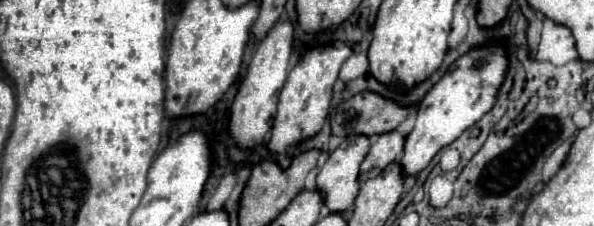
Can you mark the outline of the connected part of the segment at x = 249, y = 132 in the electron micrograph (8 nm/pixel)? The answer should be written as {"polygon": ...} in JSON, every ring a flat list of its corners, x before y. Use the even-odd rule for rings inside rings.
{"polygon":[[278,22,268,36,260,42,258,50,252,56,252,62,248,66,248,74,244,76,238,94,232,102,230,108,230,136,240,148,254,148,264,142,264,136,270,132,272,126,272,116,276,112,276,102,278,94,286,82,286,64,290,62,292,56,292,42,294,42,294,28,288,22]]}

